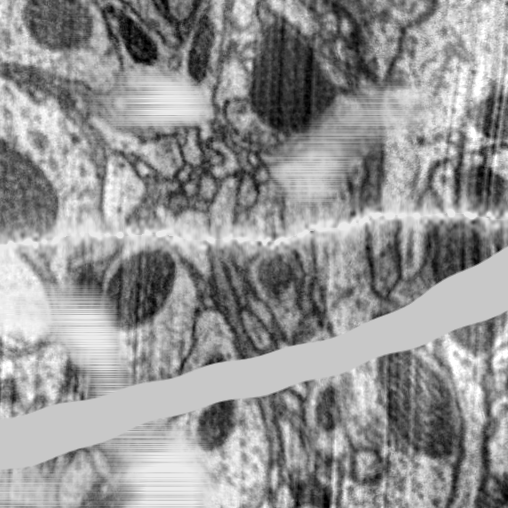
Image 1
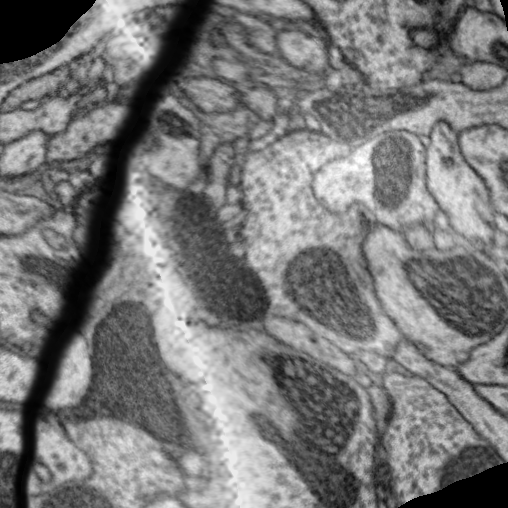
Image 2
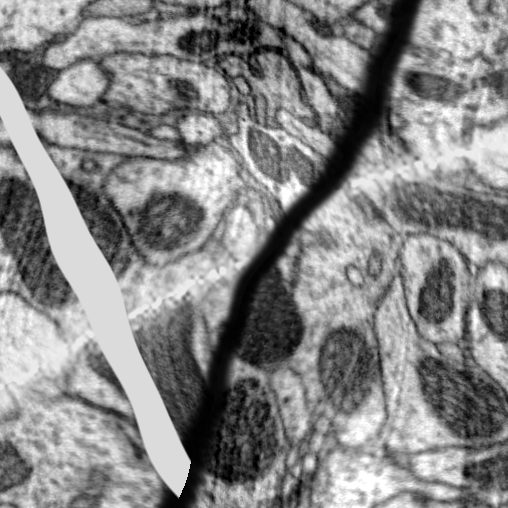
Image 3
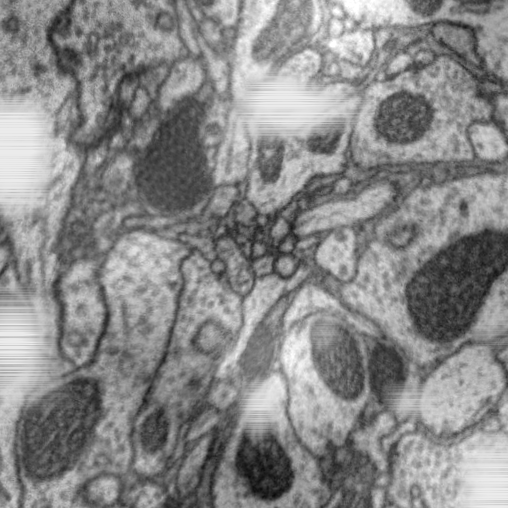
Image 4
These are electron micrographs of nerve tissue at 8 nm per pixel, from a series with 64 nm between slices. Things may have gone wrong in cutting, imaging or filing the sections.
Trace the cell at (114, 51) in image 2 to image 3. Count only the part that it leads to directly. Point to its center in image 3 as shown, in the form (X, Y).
(235, 14)

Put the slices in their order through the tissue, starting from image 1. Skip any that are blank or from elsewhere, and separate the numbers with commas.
1, 4, 3, 2

